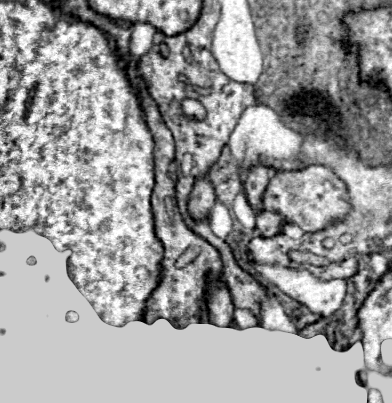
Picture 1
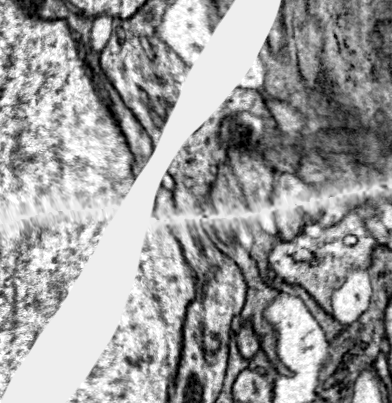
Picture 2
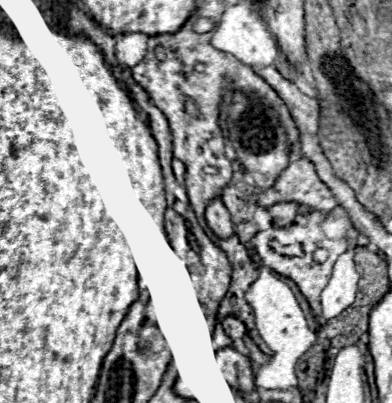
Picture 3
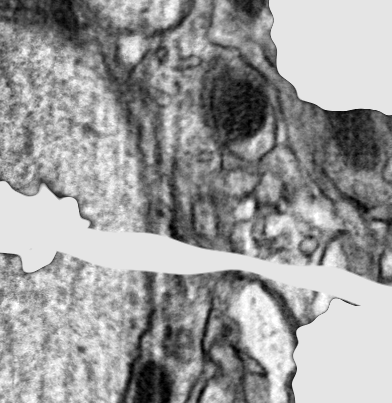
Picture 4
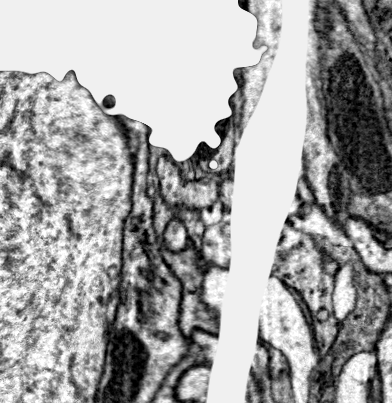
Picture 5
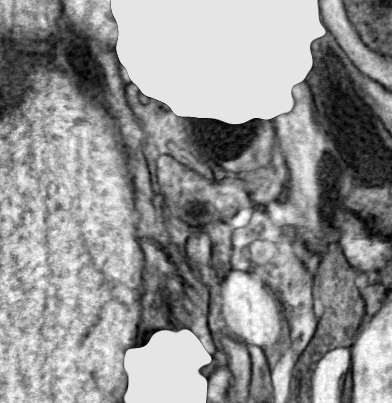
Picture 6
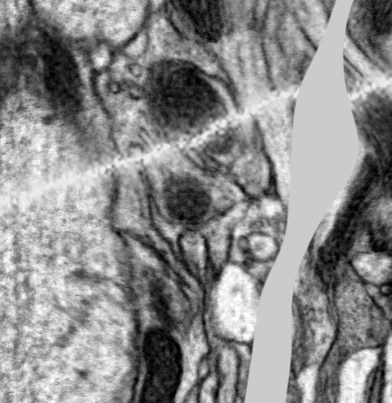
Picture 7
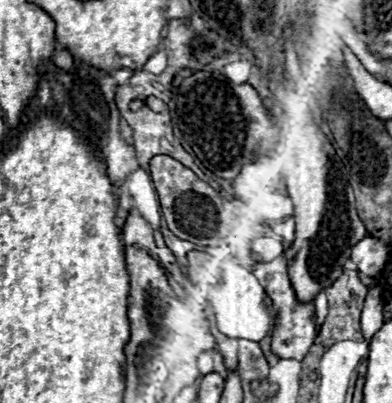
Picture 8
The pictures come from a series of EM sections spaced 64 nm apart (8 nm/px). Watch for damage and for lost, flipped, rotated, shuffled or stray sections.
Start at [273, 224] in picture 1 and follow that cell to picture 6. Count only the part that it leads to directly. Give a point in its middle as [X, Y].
[264, 183]

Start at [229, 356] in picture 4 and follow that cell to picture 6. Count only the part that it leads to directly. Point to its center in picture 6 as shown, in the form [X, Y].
[240, 364]

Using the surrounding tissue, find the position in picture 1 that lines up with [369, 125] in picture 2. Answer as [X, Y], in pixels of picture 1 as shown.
[358, 108]

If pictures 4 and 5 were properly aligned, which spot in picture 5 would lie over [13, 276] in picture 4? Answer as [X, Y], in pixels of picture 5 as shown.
[13, 261]

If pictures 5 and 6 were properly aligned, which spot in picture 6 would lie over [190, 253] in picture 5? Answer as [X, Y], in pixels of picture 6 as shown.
[216, 258]

